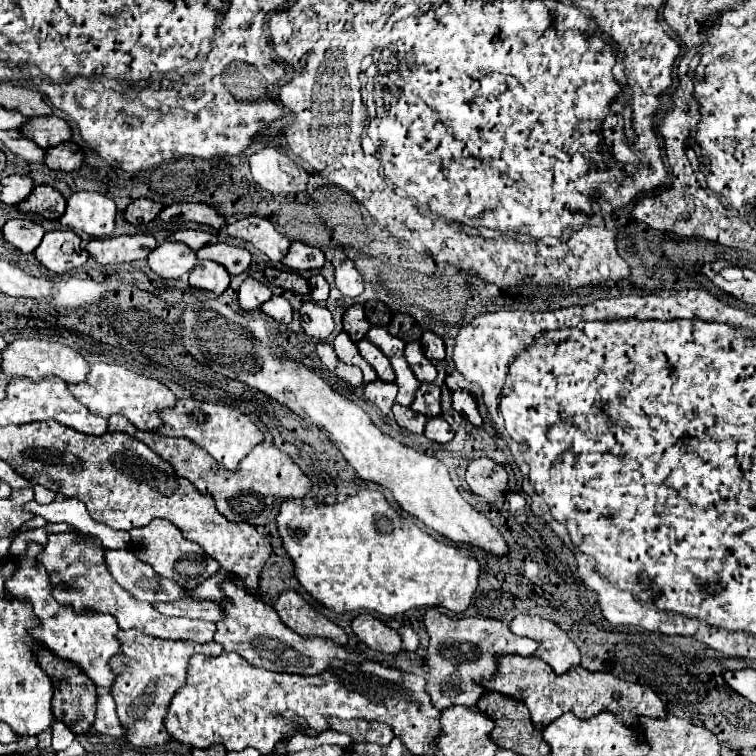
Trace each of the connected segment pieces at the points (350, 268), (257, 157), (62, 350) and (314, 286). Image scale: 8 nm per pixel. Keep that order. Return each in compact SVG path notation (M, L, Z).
M345 258L337 268L335 268L335 284L341 290L343 296L359 296L363 292L363 278L359 270L355 268L355 260Z
M273 146L251 154L249 166L255 182L271 194L299 194L307 188L305 168Z
M21 338L21 340L15 340L13 344L9 344L7 350L3 352L1 370L7 376L27 376L31 380L41 380L41 378L53 374L53 376L63 378L69 384L77 384L77 382L83 382L83 378L87 378L89 364L77 350L73 350L65 344L47 342L47 340L33 340L33 338Z
M315 274L309 278L309 286L311 286L311 300L315 302L325 302L329 296L329 284L321 274Z

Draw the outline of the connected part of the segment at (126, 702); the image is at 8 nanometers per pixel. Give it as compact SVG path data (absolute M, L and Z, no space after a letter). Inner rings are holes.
M121 630L119 642L121 654L111 660L113 670L117 670L117 680L111 688L111 694L117 704L117 718L125 728L125 734L119 740L121 744L127 744L135 750L163 746L171 740L163 726L163 718L167 714L171 698L183 686L189 658L197 652L207 656L219 656L223 652L223 646L219 646L217 642L197 644L183 640L161 640L155 636L147 636L139 630Z

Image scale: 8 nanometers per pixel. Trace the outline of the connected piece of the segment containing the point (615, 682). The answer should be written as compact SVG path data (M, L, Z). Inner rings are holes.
M501 656L499 670L495 672L495 676L489 682L481 682L481 684L491 692L501 692L515 700L523 700L531 710L533 722L541 726L551 724L565 712L573 712L579 718L593 718L599 712L611 712L625 726L631 726L631 730L637 732L637 738L641 744L645 742L645 736L639 726L639 716L647 716L647 718L667 716L667 710L661 698L647 686L615 678L607 672L591 672L581 666L571 666L571 670L559 676L551 670L547 662L535 656Z

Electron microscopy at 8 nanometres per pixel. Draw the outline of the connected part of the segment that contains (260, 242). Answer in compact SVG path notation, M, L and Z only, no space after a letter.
M259 216L243 218L235 224L229 224L225 230L233 238L249 242L253 248L263 252L273 262L279 262L291 246L291 242L283 234L279 234L267 218L259 218Z

